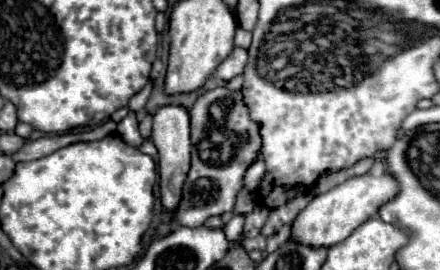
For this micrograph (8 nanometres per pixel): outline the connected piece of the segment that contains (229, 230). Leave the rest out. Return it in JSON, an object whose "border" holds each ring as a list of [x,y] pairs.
{"border":[[[234,215],[224,227],[224,235],[228,241],[239,241],[242,239],[243,227],[244,227],[245,216],[243,215]]]}

